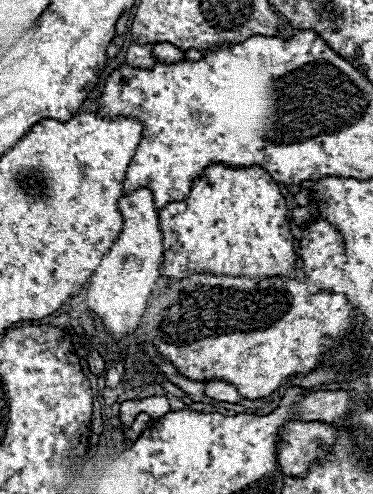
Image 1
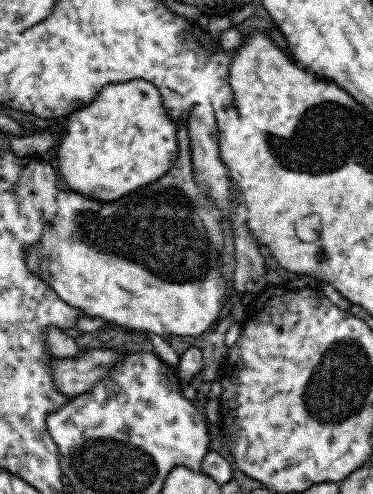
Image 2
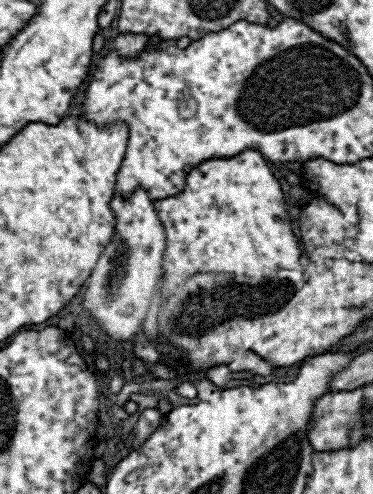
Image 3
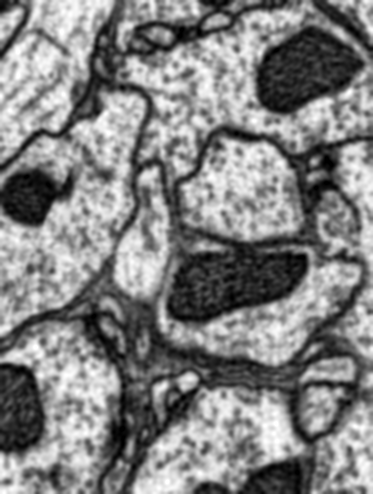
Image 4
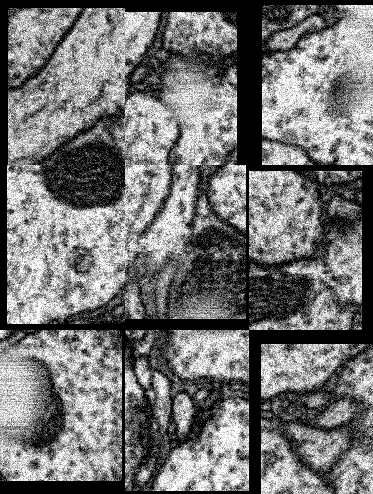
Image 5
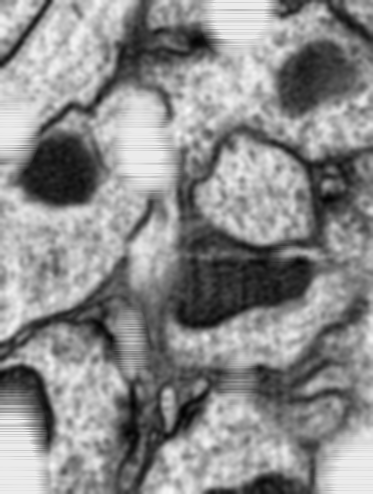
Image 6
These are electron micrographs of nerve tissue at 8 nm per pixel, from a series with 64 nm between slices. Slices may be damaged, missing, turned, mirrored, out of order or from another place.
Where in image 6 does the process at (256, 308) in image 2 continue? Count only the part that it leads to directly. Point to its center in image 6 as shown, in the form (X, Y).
(56, 418)

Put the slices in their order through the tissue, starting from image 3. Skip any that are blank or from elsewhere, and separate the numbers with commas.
3, 1, 4, 6, 5, 2

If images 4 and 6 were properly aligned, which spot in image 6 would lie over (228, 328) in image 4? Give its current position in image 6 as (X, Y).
(238, 333)

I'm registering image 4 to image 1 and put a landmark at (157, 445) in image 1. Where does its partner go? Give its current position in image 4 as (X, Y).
(189, 422)

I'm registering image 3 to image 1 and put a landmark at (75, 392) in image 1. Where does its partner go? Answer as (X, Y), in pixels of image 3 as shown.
(83, 392)

